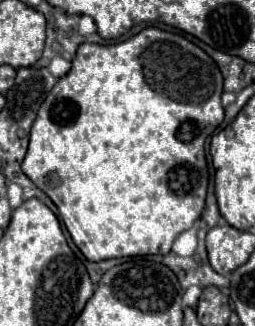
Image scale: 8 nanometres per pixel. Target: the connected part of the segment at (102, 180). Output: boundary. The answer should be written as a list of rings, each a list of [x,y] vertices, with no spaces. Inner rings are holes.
[[[147,27],[141,33],[133,35],[127,41],[111,43],[111,45],[97,45],[97,43],[81,43],[77,55],[73,59],[71,71],[65,79],[59,79],[51,93],[41,103],[37,111],[37,119],[31,127],[31,141],[27,157],[21,164],[21,169],[59,209],[61,221],[65,223],[73,243],[89,261],[103,261],[111,257],[135,257],[135,255],[167,255],[175,237],[193,227],[197,217],[205,207],[205,193],[209,183],[209,171],[205,161],[205,141],[207,137],[223,123],[223,77],[217,69],[215,61],[195,43],[187,41],[185,37],[163,31],[157,27]]]

